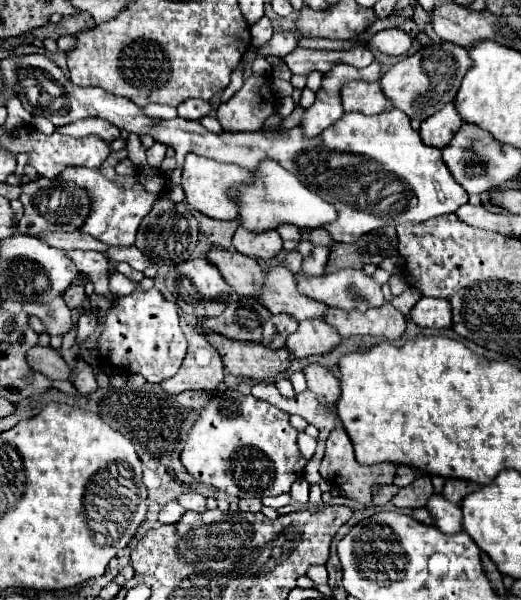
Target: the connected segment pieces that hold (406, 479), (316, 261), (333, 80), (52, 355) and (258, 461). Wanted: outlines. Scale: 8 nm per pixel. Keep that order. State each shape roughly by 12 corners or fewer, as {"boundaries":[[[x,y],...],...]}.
{"boundaries":[[[399,466],[395,486],[409,486],[417,472],[409,466]],[[315,246],[303,258],[301,270],[309,276],[325,272],[329,248]],[[374,60],[367,68],[337,64],[323,76],[301,128],[307,138],[321,134],[343,116],[341,86],[349,80],[381,77]],[[43,346],[27,352],[33,370],[51,380],[67,380],[71,372],[61,354]],[[219,392],[181,452],[237,498],[289,492],[307,460],[289,414]]]}

